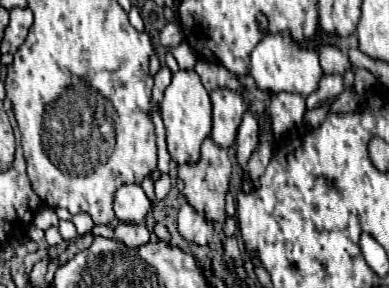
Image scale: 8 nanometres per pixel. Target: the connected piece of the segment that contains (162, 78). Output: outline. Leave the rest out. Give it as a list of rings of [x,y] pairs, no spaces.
[[[167,64],[161,66],[161,70],[155,74],[155,86],[153,86],[153,100],[155,104],[159,104],[163,100],[163,92],[171,82],[171,70],[167,68]]]

